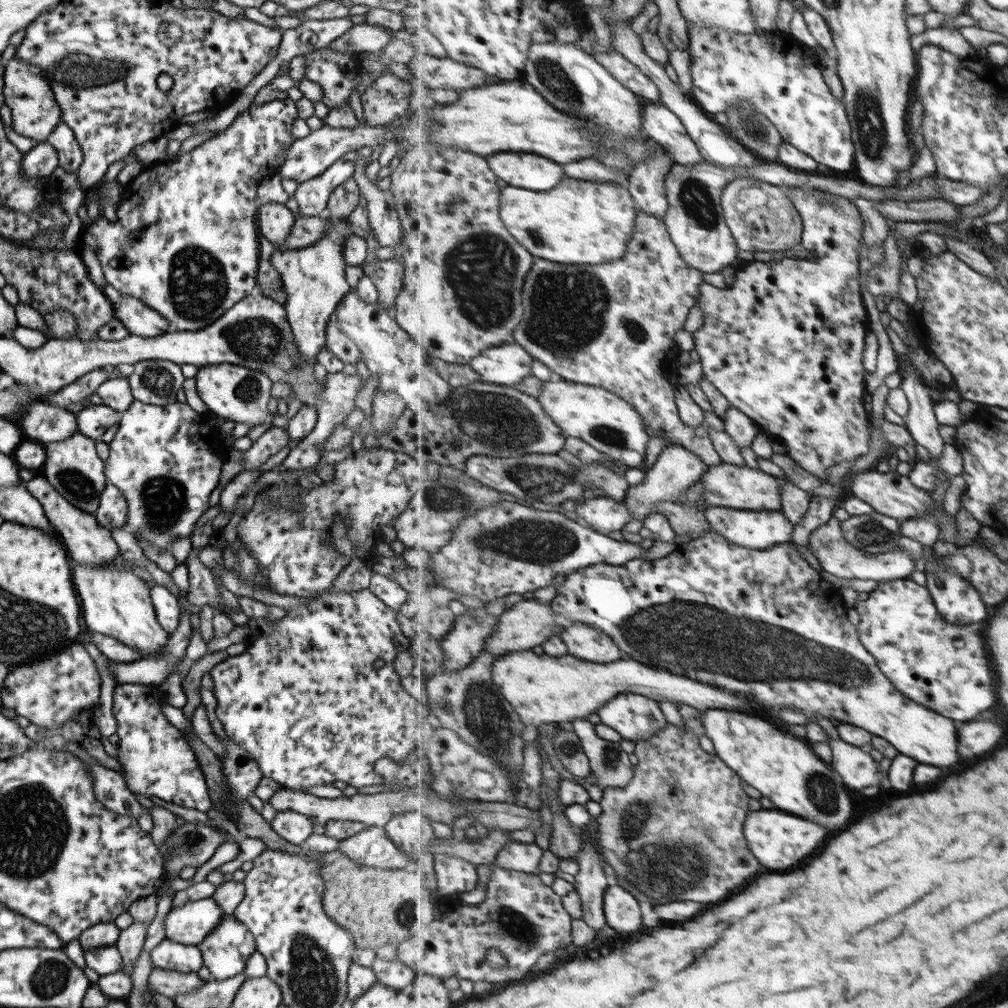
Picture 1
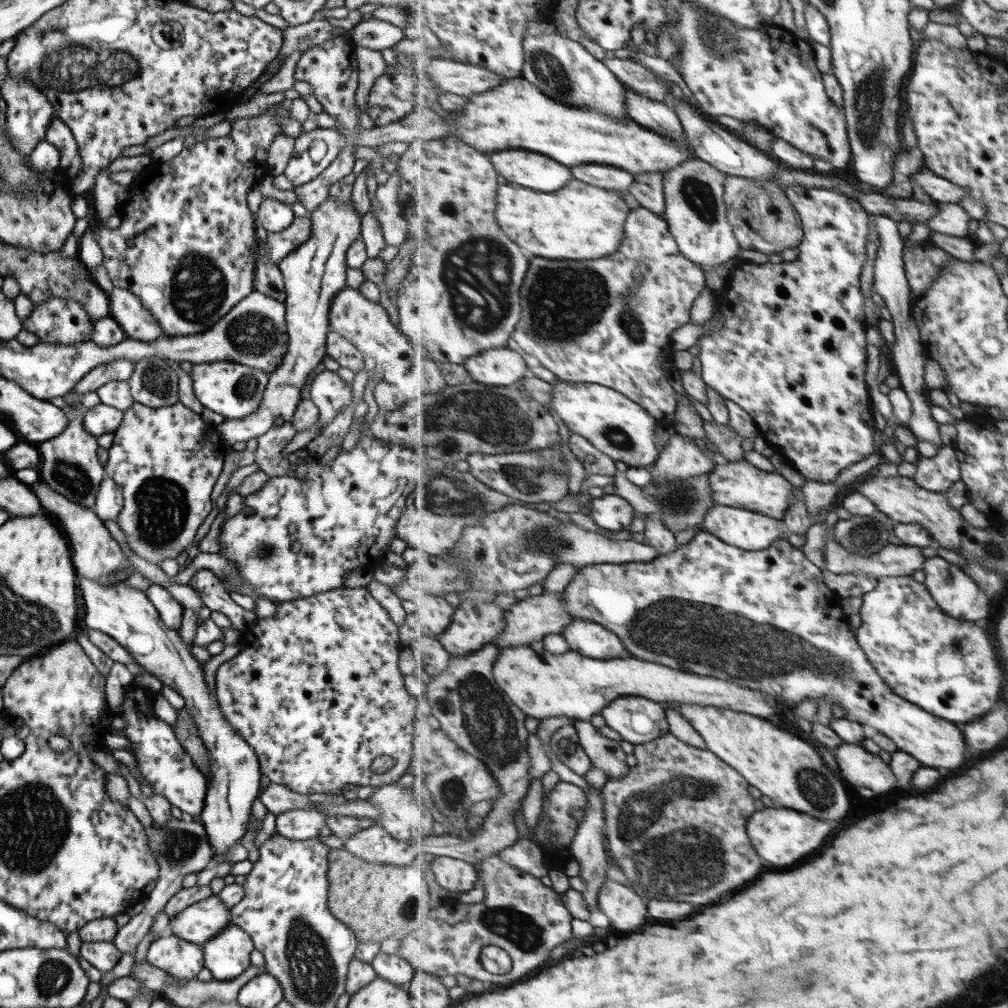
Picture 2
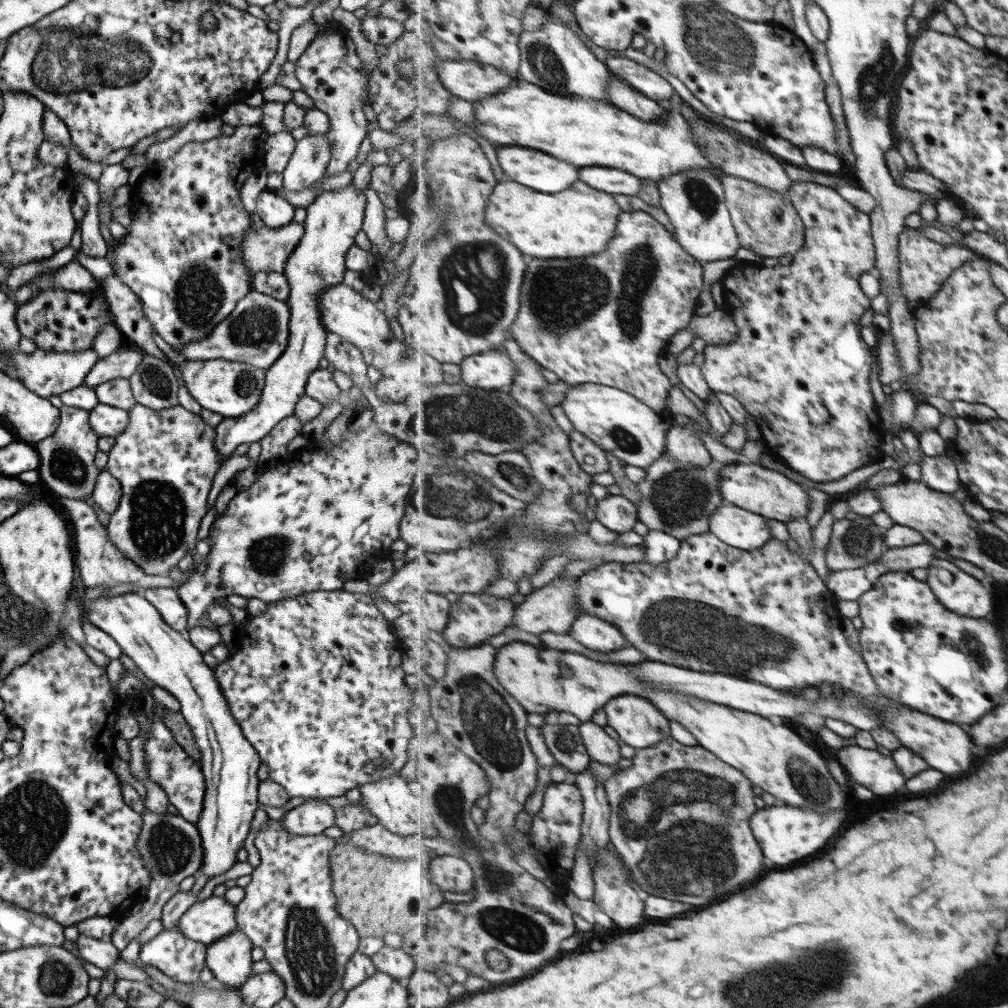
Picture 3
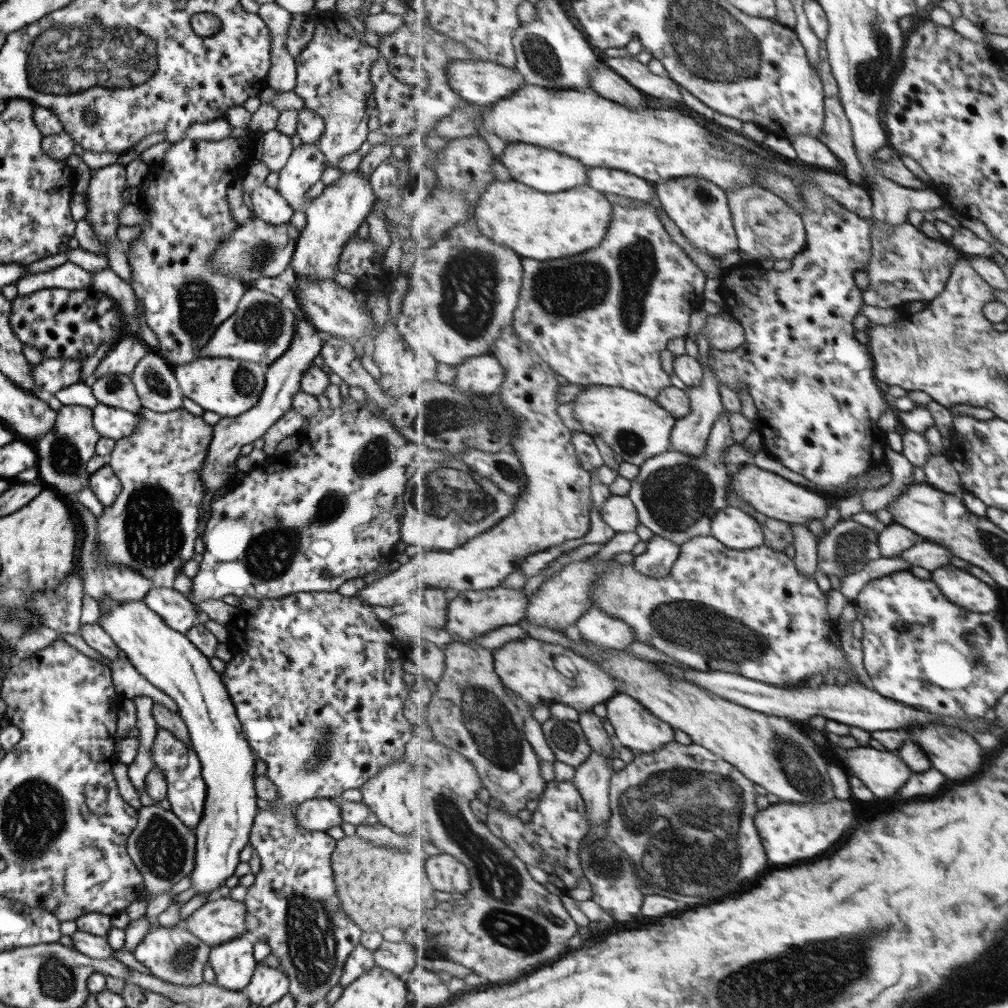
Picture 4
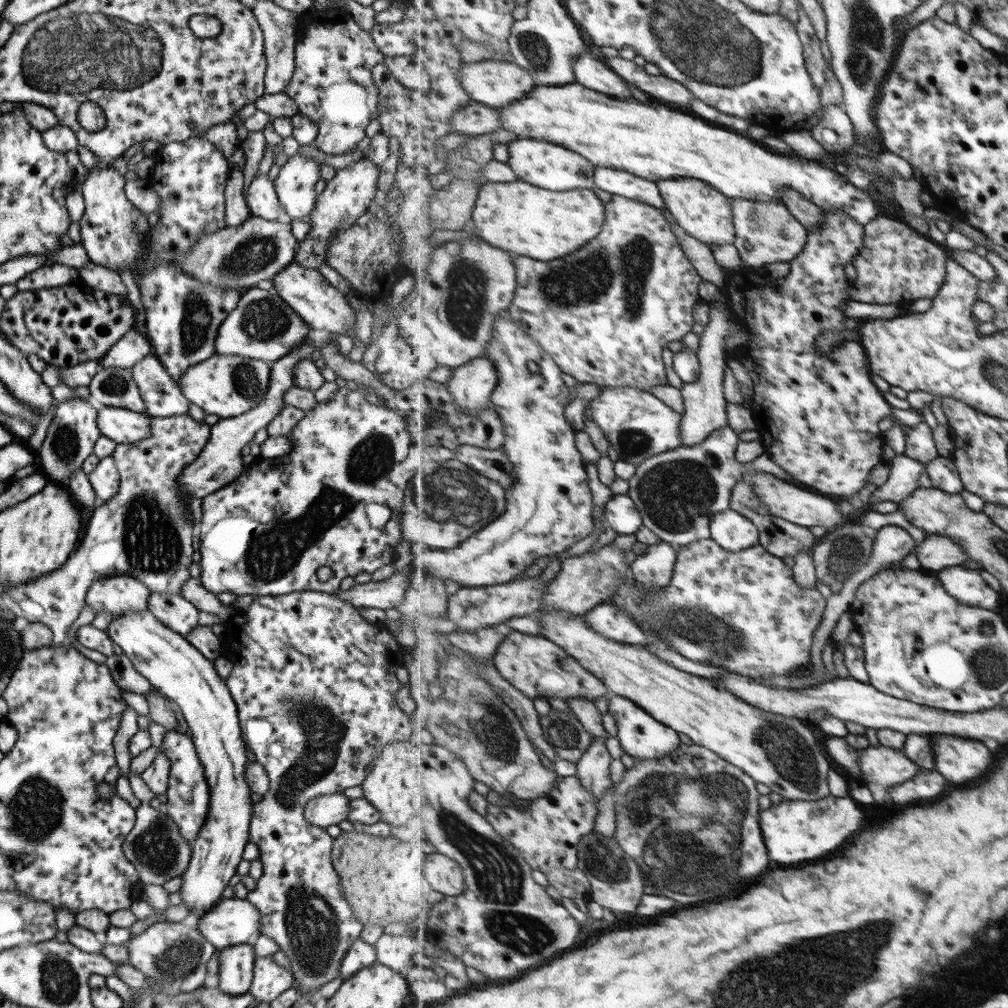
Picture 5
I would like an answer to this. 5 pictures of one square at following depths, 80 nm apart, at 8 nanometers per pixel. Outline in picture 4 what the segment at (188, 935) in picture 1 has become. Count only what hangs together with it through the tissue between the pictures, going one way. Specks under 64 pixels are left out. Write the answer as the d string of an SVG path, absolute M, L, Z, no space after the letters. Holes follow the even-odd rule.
M214 896L186 917L187 930L210 947L246 932L246 910L238 900Z

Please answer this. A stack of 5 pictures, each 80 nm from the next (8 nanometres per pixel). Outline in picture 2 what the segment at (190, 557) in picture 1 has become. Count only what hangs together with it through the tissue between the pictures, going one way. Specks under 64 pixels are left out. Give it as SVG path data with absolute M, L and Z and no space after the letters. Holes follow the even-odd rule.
M198 569L188 585L198 592L202 606L225 615L231 626L240 632L257 619L253 611L243 610L229 598L229 592L224 589L222 582L208 569Z

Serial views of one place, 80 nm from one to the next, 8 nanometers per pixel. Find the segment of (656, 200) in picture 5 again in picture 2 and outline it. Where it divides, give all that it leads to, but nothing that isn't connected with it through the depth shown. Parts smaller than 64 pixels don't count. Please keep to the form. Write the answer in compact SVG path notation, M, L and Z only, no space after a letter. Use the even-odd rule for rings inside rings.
M586 164L570 167L574 178L609 190L620 190L628 194L636 181L635 175L625 169L606 164Z

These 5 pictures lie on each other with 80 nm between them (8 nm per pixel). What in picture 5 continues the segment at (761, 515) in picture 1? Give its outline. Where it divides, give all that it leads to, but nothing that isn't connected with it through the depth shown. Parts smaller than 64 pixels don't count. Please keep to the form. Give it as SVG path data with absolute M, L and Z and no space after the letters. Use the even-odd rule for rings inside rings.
M738 510L717 513L711 521L712 538L730 551L750 549L760 544L759 527Z

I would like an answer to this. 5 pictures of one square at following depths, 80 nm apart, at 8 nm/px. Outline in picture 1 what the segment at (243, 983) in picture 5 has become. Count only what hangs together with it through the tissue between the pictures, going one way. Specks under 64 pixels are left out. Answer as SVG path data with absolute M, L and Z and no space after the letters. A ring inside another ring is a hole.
M225 915L213 930L197 945L202 956L202 965L209 969L214 980L222 981L242 973L247 959L255 948L253 935L247 927L233 916Z

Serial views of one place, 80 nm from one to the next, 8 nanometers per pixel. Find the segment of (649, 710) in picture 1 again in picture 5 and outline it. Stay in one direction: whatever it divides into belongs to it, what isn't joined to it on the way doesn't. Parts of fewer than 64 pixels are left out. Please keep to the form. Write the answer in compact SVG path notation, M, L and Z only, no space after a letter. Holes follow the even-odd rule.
M614 695L608 697L608 714L616 721L618 728L618 740L623 752L630 755L634 760L661 760L678 749L681 745L679 732L665 726L658 719L649 715L641 706L632 702L629 698Z

